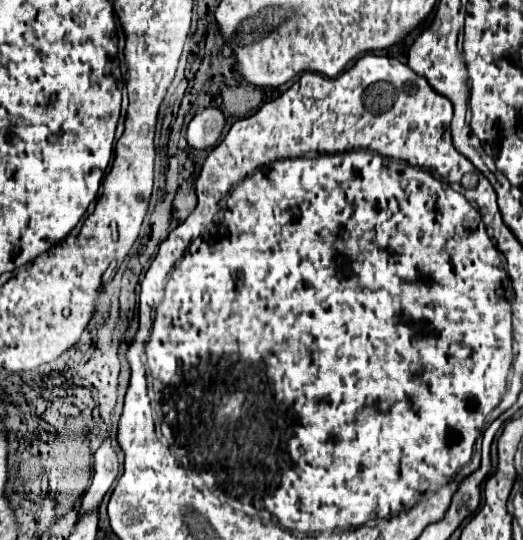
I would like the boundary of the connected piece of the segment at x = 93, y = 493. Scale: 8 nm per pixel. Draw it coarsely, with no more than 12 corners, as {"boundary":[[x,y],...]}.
{"boundary":[[110,433],[94,453],[92,485],[82,509],[98,507],[118,477],[118,455]]}

